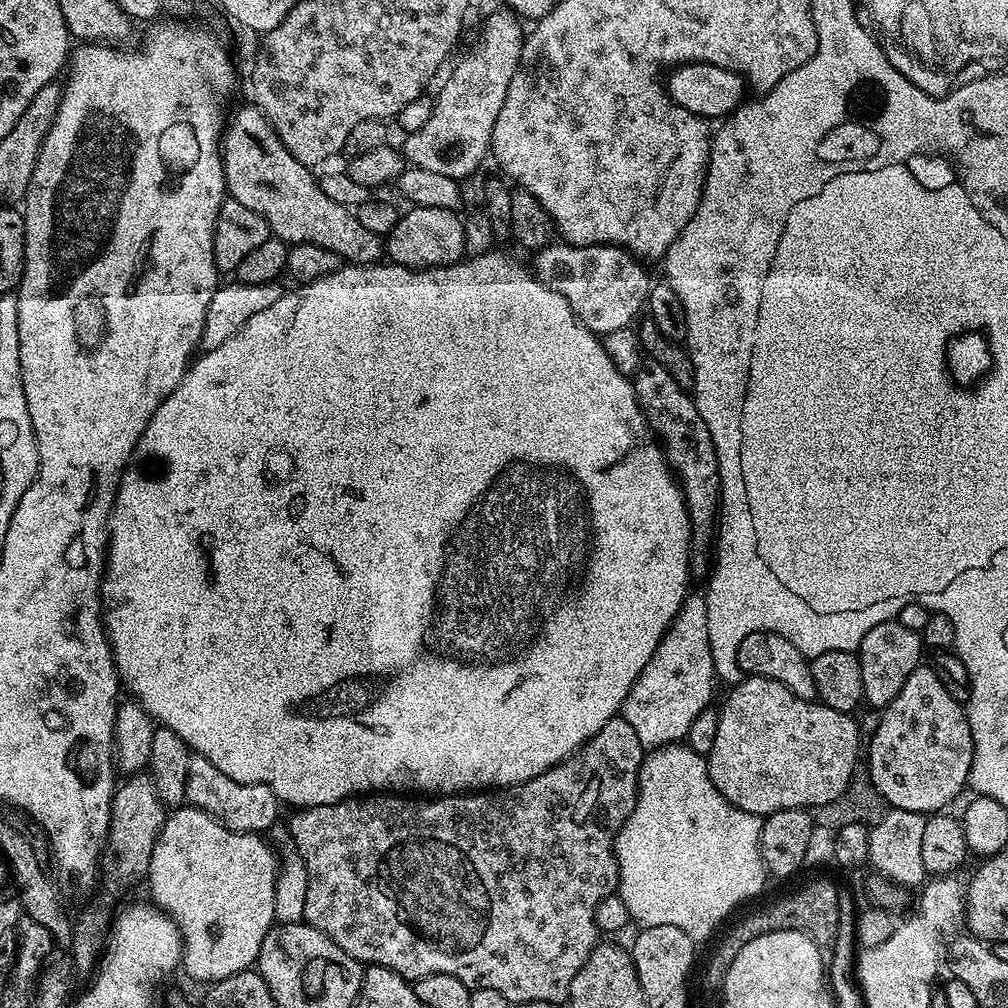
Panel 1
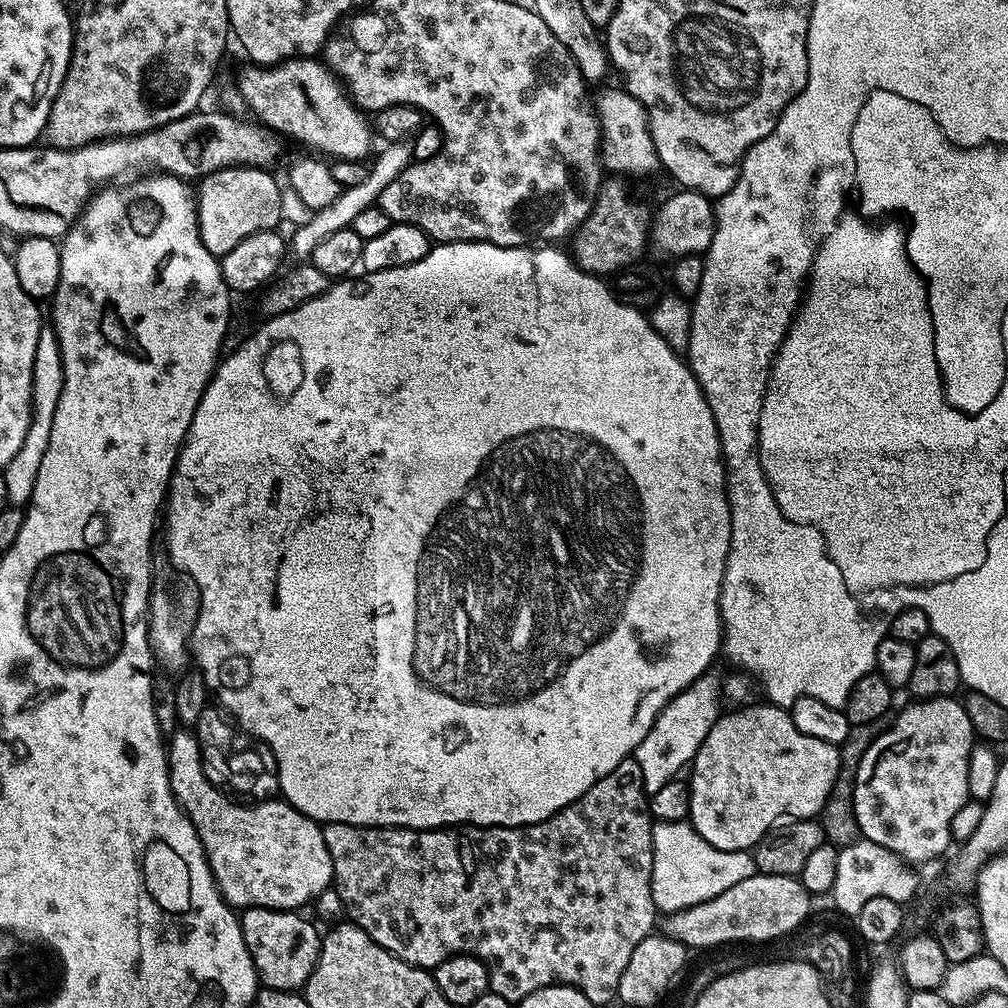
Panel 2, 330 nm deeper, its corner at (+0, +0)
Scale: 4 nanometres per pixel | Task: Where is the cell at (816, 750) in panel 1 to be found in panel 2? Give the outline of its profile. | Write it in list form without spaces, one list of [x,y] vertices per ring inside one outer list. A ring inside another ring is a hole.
[[[756,703],[720,715],[714,726],[710,726],[706,742],[702,742],[690,765],[690,823],[697,834],[718,850],[747,852],[755,849],[756,843],[775,828],[781,818],[819,817],[840,769],[840,749],[837,745],[802,734],[794,726],[789,713],[776,704]]]

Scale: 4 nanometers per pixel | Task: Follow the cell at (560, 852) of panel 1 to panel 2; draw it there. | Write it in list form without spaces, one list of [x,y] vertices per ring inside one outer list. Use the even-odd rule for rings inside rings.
[[[634,758],[618,762],[606,778],[594,782],[582,798],[570,802],[550,818],[537,824],[524,824],[521,828],[478,828],[457,826],[454,828],[363,828],[349,824],[325,824],[324,841],[330,850],[332,883],[342,898],[347,919],[370,934],[378,946],[390,950],[408,964],[429,970],[437,968],[451,956],[476,956],[488,965],[488,983],[491,991],[513,1002],[525,1000],[543,988],[567,986],[577,988],[594,1006],[608,1004],[617,999],[618,982],[622,970],[630,962],[634,949],[642,938],[653,935],[658,909],[652,897],[652,825],[654,819],[648,811],[649,797],[642,786],[642,769]]]

